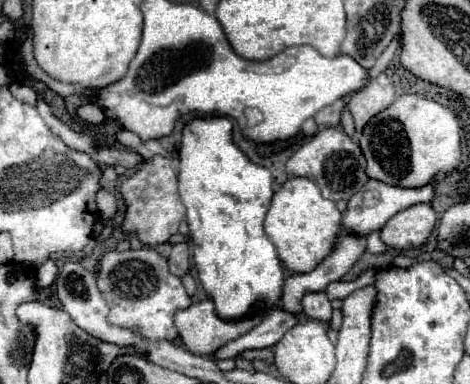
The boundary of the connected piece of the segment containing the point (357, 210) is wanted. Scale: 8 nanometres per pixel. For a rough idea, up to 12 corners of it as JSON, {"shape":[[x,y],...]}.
{"shape":[[369,179],[349,199],[343,227],[359,235],[433,199],[433,185],[401,189]]}

